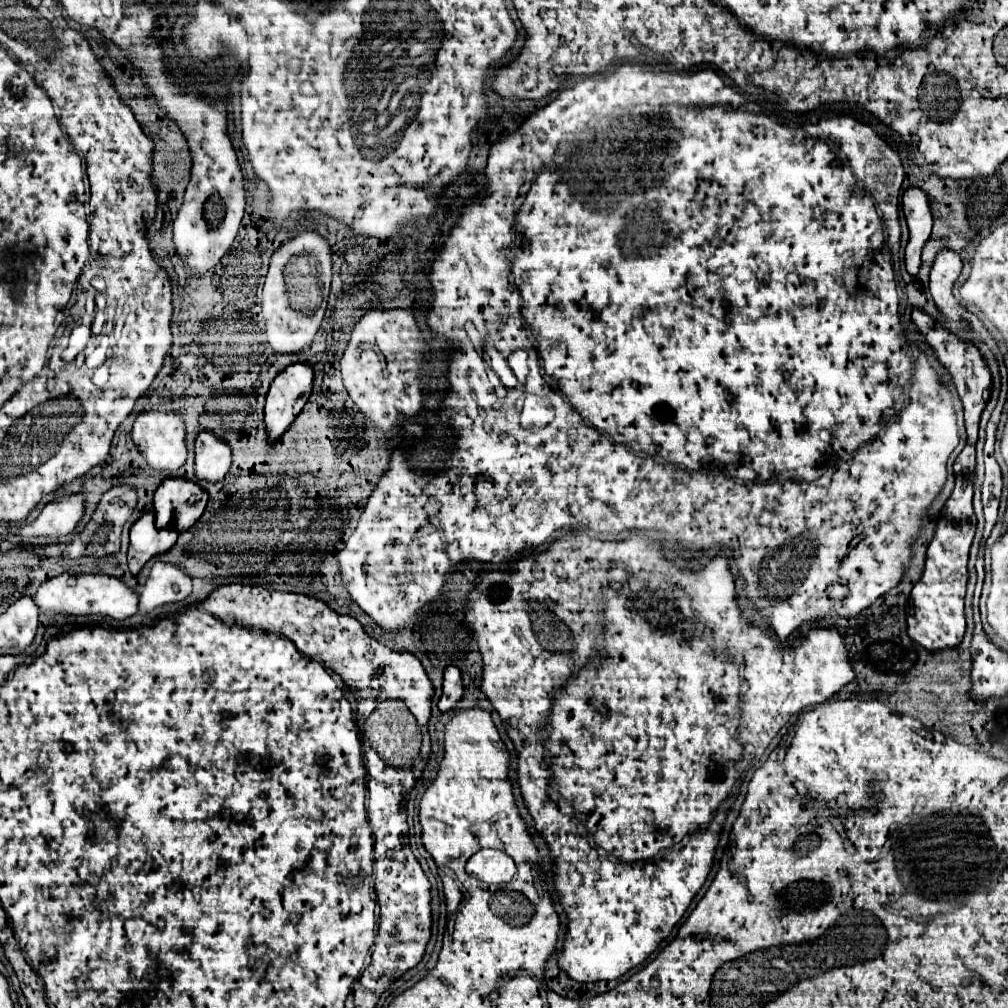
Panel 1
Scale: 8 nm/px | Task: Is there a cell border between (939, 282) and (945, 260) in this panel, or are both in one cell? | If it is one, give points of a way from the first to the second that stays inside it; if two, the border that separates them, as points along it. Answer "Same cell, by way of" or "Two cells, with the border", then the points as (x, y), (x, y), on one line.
Same cell, by way of (939, 271)

